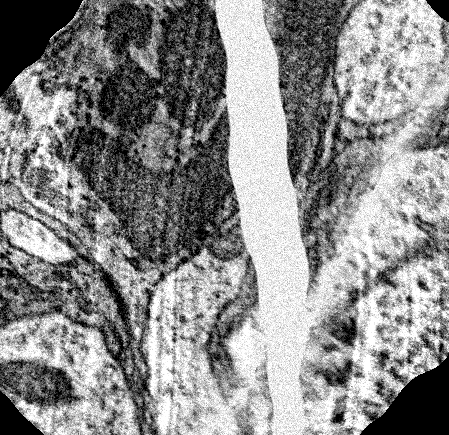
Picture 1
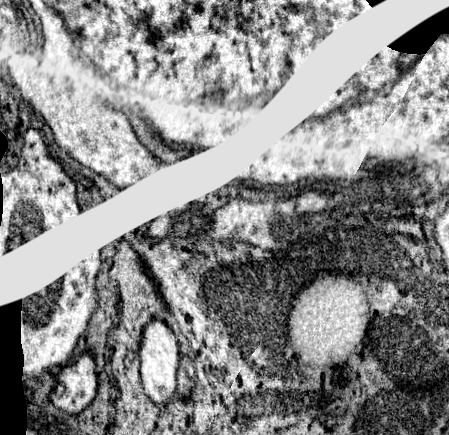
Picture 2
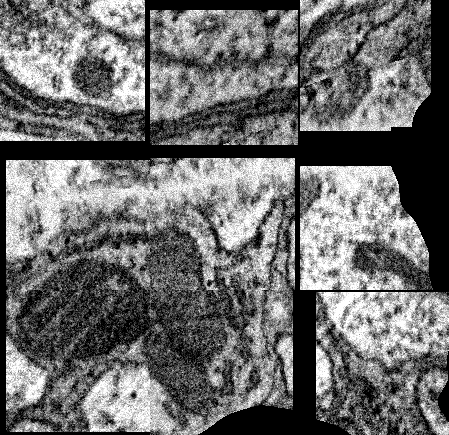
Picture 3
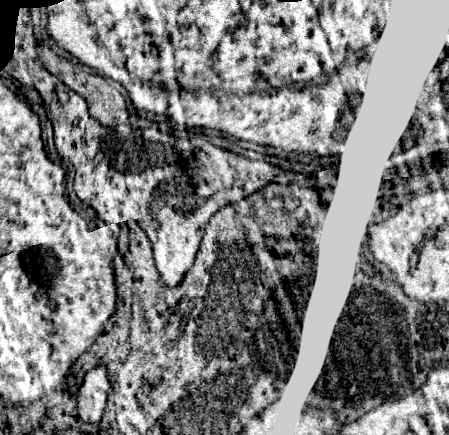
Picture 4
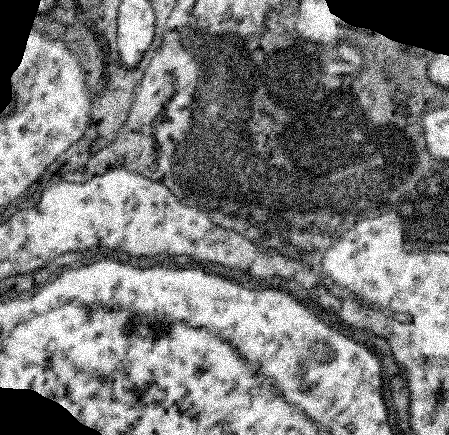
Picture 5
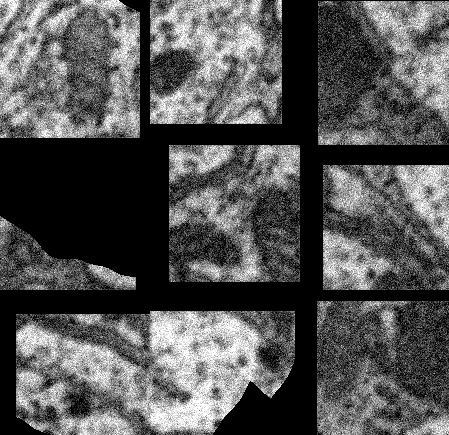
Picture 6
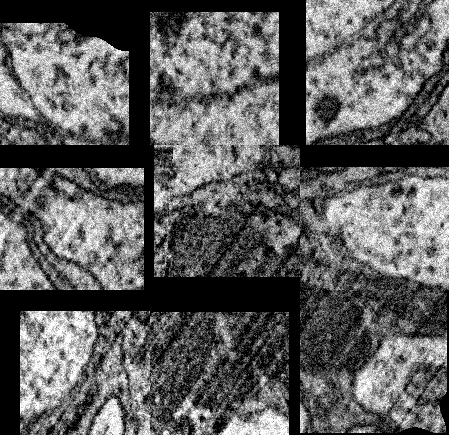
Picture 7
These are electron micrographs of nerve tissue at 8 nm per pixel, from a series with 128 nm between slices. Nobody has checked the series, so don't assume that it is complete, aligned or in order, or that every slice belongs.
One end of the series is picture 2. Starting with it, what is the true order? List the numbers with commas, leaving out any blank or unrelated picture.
2, 1, 5, 7, 3, 4, 6

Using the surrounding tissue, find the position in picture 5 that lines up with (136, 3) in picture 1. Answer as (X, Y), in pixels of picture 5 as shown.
(392, 87)

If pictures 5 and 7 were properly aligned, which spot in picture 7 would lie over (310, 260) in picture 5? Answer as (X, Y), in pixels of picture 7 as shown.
(318, 206)

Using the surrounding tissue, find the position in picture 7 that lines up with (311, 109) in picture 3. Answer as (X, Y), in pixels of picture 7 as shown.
(52, 208)

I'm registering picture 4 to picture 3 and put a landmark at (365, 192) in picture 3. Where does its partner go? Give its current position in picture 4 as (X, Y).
(17, 200)

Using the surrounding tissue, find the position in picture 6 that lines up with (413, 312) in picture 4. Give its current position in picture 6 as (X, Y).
(357, 127)

